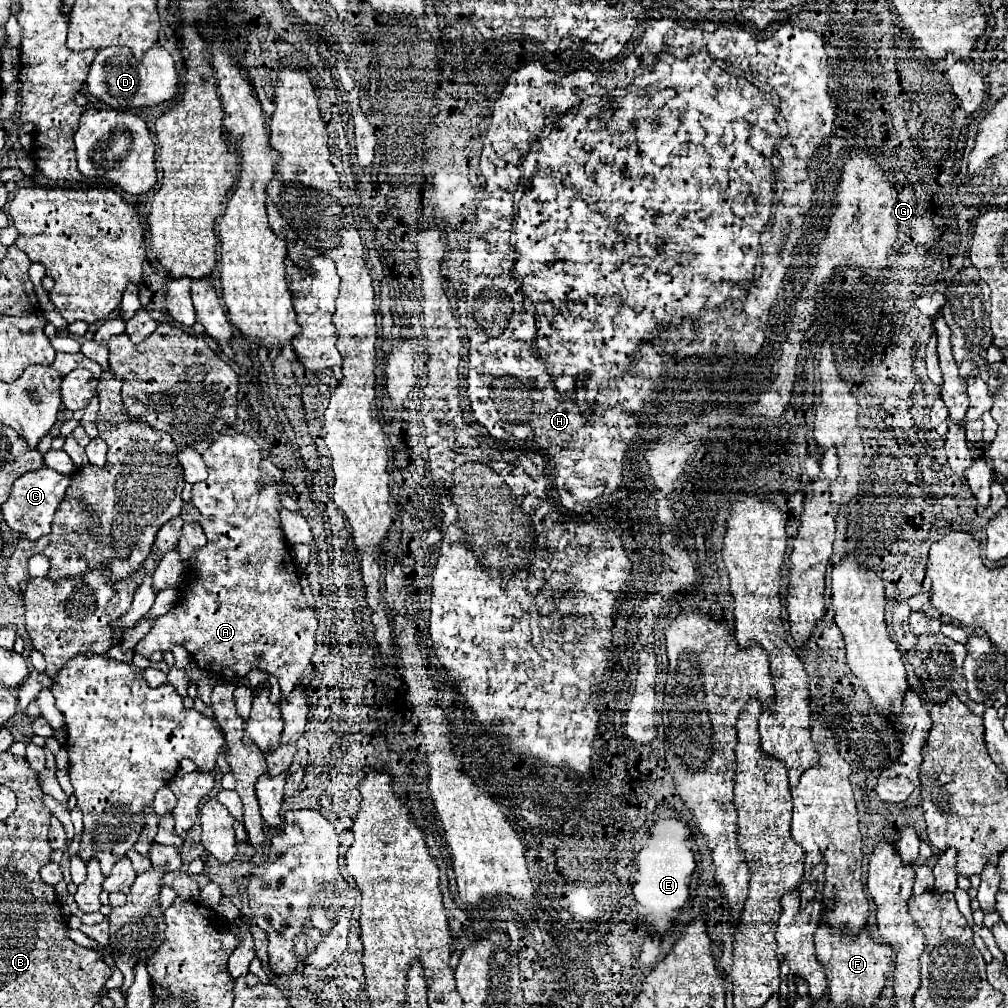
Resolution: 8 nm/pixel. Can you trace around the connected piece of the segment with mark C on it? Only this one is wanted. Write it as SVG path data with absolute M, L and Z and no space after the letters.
M41 467L37 471L21 475L15 481L9 499L1 505L3 521L7 523L9 529L17 531L19 535L25 535L29 541L37 541L39 537L49 535L53 515L59 509L69 485L71 485L71 475L61 475L61 473L57 473L57 471L49 469L49 467Z

